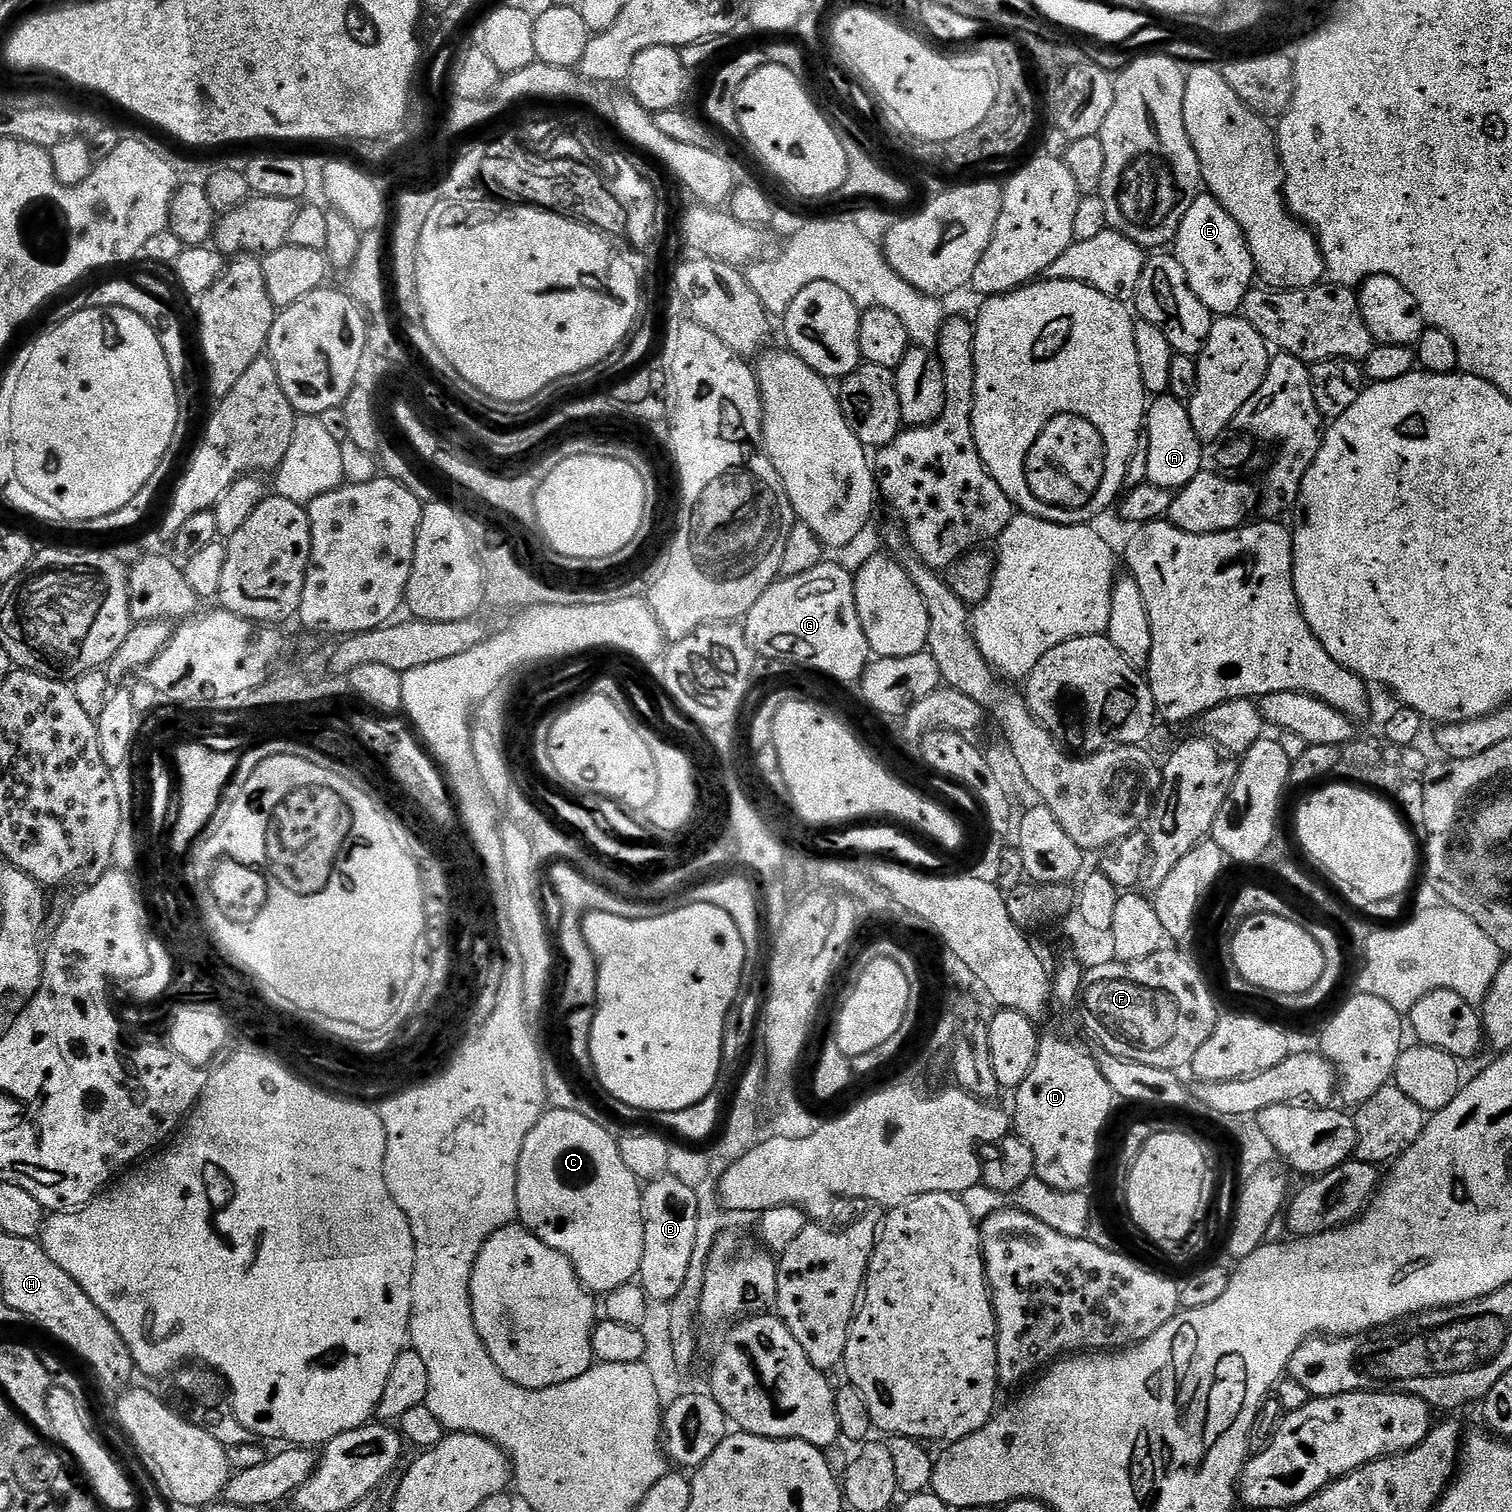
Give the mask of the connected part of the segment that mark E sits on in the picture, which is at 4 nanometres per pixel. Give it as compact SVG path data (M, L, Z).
M1201 194L1194 202L1190 202L1190 210L1186 210L1186 218L1182 218L1182 226L1178 226L1176 231L1174 255L1186 274L1190 290L1194 290L1198 302L1202 302L1202 306L1206 306L1213 317L1235 316L1243 309L1245 298L1254 288L1252 280L1256 276L1256 267L1243 230L1238 222L1234 222L1234 218L1230 218L1230 214L1226 214L1226 210L1213 196Z

